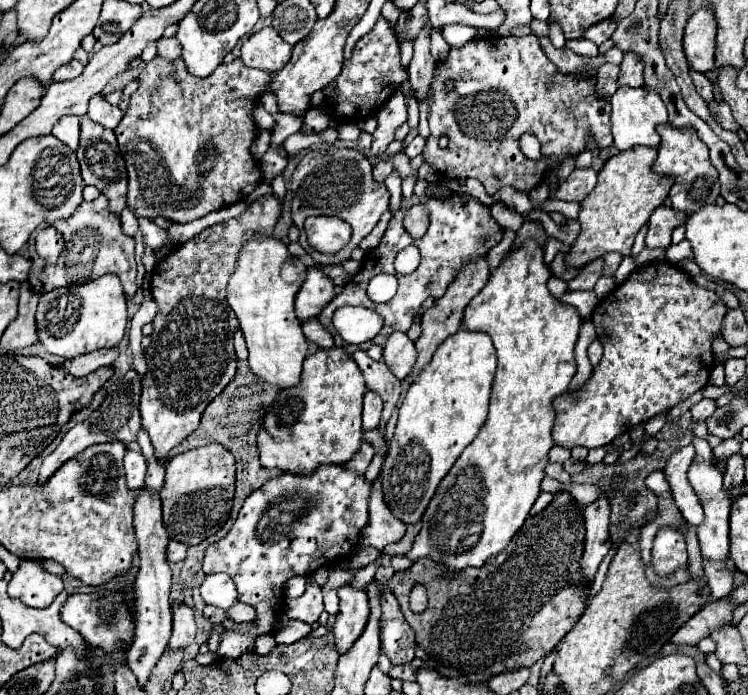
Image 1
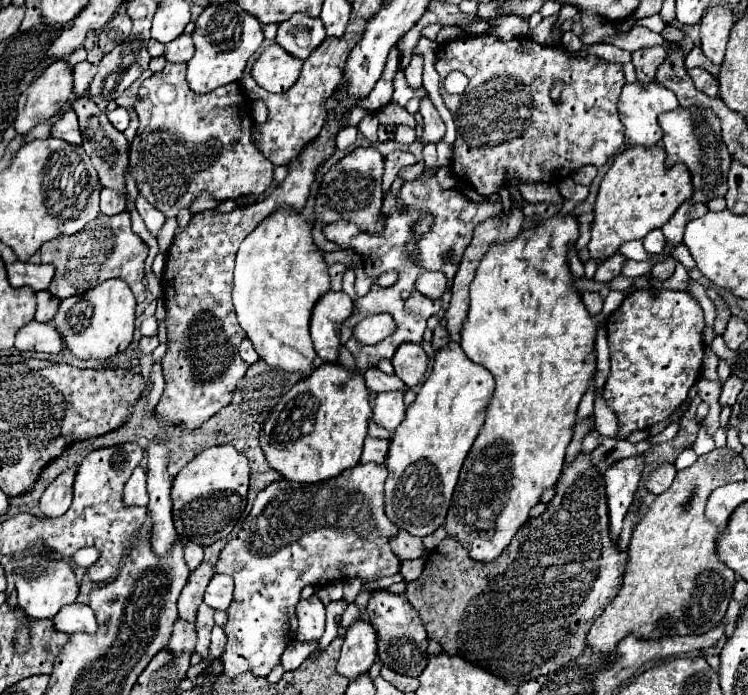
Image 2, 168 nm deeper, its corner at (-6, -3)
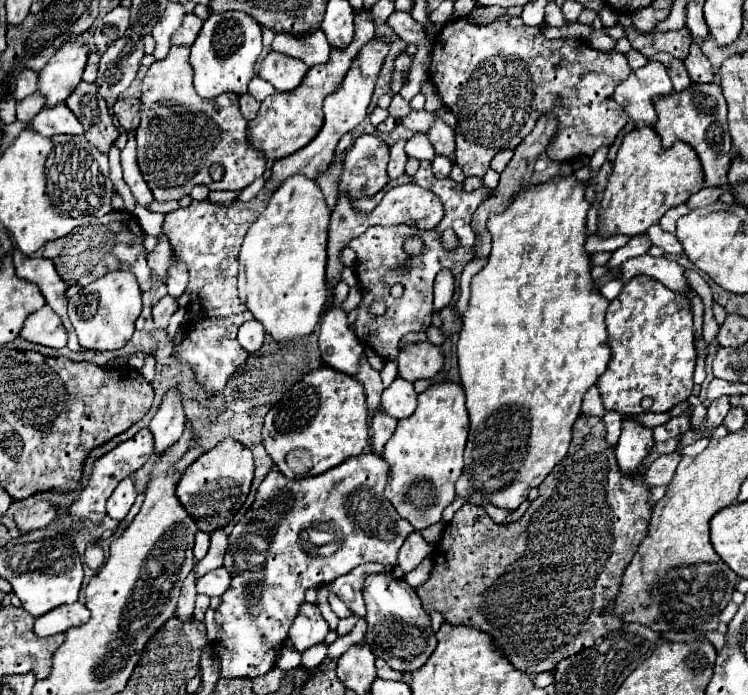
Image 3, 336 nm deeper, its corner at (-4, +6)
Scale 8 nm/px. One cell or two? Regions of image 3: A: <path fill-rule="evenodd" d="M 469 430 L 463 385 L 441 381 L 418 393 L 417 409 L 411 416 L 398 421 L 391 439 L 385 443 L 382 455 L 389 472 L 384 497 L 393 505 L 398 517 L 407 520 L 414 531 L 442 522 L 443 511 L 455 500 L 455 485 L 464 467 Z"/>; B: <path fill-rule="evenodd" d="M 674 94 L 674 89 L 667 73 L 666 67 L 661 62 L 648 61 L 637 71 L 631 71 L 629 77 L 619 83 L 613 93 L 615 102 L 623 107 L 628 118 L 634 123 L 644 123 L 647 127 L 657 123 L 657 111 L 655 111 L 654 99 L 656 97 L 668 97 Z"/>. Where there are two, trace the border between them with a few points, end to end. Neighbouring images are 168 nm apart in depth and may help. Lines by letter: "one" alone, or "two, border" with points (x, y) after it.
A: one
B: one

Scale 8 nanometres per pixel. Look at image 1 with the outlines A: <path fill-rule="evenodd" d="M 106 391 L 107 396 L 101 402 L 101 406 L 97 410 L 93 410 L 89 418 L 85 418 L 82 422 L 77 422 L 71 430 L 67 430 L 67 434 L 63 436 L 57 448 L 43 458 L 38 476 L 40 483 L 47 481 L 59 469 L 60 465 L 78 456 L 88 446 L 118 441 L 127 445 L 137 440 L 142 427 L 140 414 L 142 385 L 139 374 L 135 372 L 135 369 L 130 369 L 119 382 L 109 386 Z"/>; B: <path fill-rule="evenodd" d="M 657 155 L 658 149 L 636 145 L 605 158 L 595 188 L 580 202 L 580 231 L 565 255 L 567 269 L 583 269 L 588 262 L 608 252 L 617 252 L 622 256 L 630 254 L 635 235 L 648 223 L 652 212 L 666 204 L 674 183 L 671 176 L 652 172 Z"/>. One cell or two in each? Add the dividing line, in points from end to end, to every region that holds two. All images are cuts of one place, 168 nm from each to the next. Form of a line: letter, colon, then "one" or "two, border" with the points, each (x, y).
A: one
B: one

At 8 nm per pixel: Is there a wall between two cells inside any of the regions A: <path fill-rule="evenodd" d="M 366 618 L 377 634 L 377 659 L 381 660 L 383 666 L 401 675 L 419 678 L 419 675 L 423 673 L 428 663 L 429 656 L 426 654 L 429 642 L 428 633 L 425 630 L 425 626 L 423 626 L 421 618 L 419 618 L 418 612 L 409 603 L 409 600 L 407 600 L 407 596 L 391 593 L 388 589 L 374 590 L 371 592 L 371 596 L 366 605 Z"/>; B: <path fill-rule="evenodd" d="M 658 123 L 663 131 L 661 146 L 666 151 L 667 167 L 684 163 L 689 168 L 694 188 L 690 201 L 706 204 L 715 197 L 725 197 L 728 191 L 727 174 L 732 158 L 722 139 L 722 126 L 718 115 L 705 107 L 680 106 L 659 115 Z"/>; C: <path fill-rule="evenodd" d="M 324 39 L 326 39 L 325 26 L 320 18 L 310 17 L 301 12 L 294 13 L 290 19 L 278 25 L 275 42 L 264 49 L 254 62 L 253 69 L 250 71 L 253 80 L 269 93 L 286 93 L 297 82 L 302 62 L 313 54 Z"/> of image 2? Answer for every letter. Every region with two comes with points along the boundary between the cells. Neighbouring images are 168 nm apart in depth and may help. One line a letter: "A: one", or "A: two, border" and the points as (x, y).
A: one
B: one
C: two, border (274, 43), (276, 42), (301, 62)

